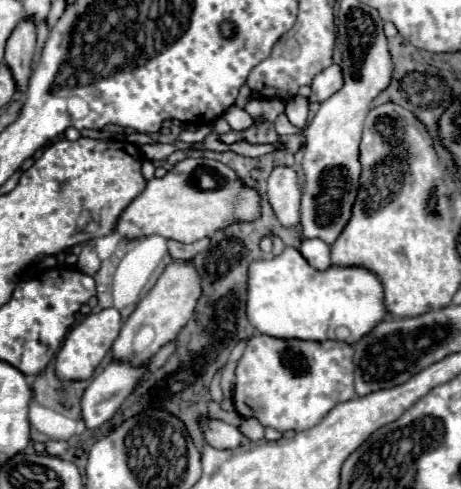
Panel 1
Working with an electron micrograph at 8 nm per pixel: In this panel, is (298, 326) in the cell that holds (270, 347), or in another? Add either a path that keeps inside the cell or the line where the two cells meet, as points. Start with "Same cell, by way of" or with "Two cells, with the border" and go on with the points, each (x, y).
Two cells, with the border (256, 332), (258, 334), (267, 334), (271, 337), (276, 337), (277, 339), (286, 340), (323, 342), (328, 340), (334, 340), (336, 338)

